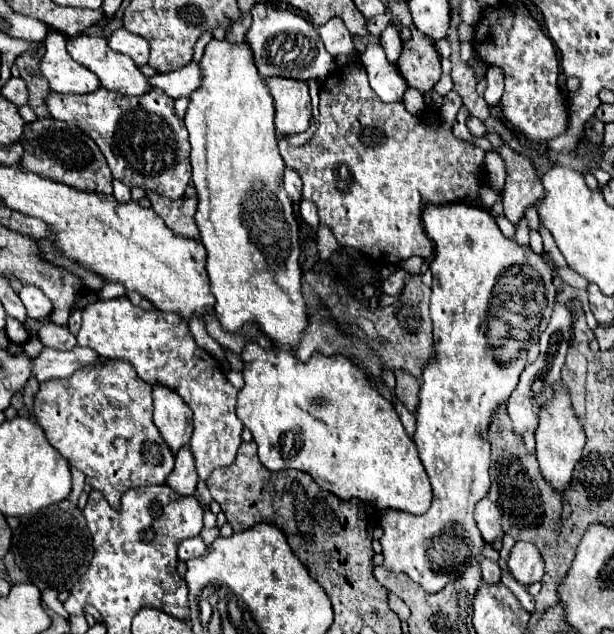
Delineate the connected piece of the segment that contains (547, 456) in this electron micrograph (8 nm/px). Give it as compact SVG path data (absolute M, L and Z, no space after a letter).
M560 382L556 384L556 396L540 410L540 424L536 430L538 464L544 480L550 484L554 492L564 494L566 490L572 488L572 474L582 458L582 450L584 450L584 428L582 422L574 416L568 394Z

